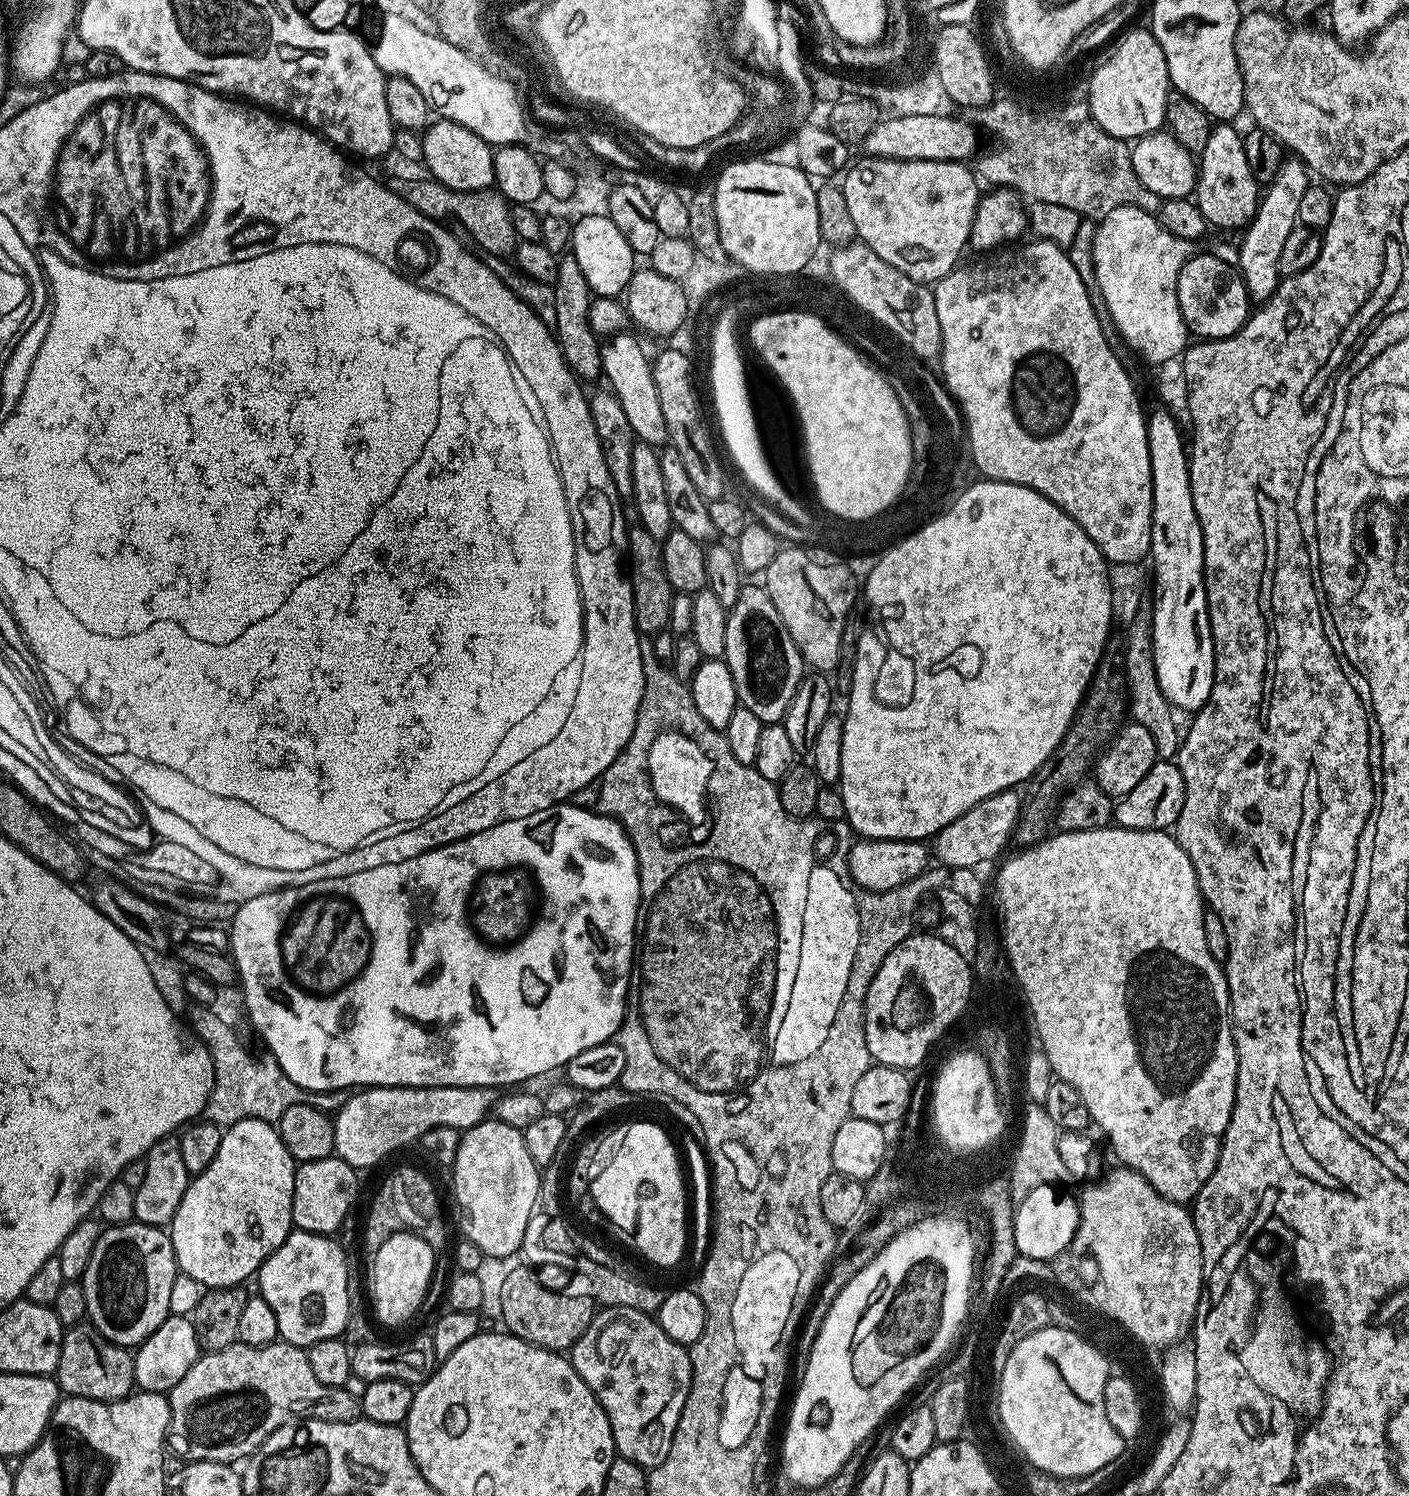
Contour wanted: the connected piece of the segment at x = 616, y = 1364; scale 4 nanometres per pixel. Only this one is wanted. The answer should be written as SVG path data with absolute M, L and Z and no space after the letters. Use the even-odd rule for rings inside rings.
M601 1307L578 1342L572 1345L570 1359L576 1373L584 1379L597 1402L604 1407L617 1453L643 1468L653 1468L664 1462L692 1384L688 1348L674 1342L649 1313L629 1308Z

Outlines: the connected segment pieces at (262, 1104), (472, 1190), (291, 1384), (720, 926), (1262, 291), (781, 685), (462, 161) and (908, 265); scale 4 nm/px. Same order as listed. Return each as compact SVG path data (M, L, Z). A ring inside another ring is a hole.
M189 1007L186 1020L192 1035L203 1042L214 1062L214 1086L208 1099L206 1116L211 1123L220 1125L221 1129L227 1130L243 1120L279 1122L282 1114L286 1114L286 1110L290 1110L290 1106L295 1104L309 1104L323 1112L335 1114L348 1101L349 1093L345 1089L339 1088L333 1092L307 1092L305 1088L299 1088L280 1069L279 1064L259 1064L247 1052L249 1049L246 1045L235 1036L231 1026L222 1022L222 1019L212 1012L211 1007Z
M495 1118L475 1124L461 1135L450 1173L466 1239L488 1258L519 1253L527 1224L538 1208L541 1177L530 1154L526 1154L523 1131Z
M235 1342L226 1346L225 1349L217 1352L204 1352L197 1356L194 1366L190 1366L190 1370L186 1370L186 1378L182 1378L182 1382L178 1382L178 1386L174 1386L172 1391L167 1393L168 1405L172 1411L172 1421L168 1427L167 1447L172 1448L180 1456L185 1456L185 1461L193 1460L209 1460L210 1462L218 1462L219 1464L232 1464L236 1460L243 1461L252 1455L259 1448L260 1443L274 1430L278 1430L284 1424L299 1422L302 1420L325 1420L326 1422L354 1422L361 1419L360 1402L354 1398L350 1398L350 1394L346 1394L344 1387L335 1388L334 1386L322 1386L322 1382L318 1382L314 1372L310 1370L310 1362L305 1349L298 1348L294 1344L286 1344L277 1342L267 1344L261 1348L254 1346L246 1346L245 1344Z
M696 864L696 868L680 872L652 912L648 948L644 948L644 976L648 976L644 1020L648 1020L645 1028L650 1043L656 1044L655 1052L668 1064L676 1064L684 1076L692 1076L700 1088L732 1088L740 1080L752 1080L760 1071L772 1076L772 1068L780 1068L770 1034L780 976L776 948L780 948L780 940L772 928L772 912L748 876L740 876L724 864Z
M1294 156L1285 159L1279 173L1265 189L1265 196L1263 193L1257 203L1252 223L1243 229L1244 241L1240 244L1238 271L1253 301L1265 302L1276 292L1276 285L1282 279L1280 274L1282 246L1286 246L1290 230L1294 230L1297 226L1298 205L1302 202L1302 196L1308 189L1309 183L1310 174L1305 169L1303 161Z
M745 586L734 607L728 612L726 622L726 650L723 661L728 665L734 678L737 701L746 710L758 714L758 718L766 724L778 724L788 713L790 702L798 690L801 680L806 675L806 665L800 657L798 646L794 646L794 638L790 638L790 630L786 630L786 622L782 622L782 614L774 610L774 602L770 602L770 594L763 586Z
M443 118L437 119L437 124L434 122L429 123L427 125L426 131L423 133L423 146L424 146L424 156L422 159L423 166L429 168L431 179L437 180L439 184L445 184L448 188L451 188L454 192L477 192L478 190L482 190L483 188L491 188L495 185L496 179L494 178L494 148L493 145L488 144L480 137L478 134L474 134L470 131L466 126L462 126L461 124L455 124L453 120L445 120Z
M864 158L861 164L855 164L847 169L843 177L842 191L846 207L850 210L850 218L854 218L857 237L870 250L874 250L878 258L890 262L890 266L911 280L932 286L944 276L949 276L953 268L957 267L959 260L956 259L960 251L968 244L973 214L982 195L981 185L973 169L967 163L954 160Z

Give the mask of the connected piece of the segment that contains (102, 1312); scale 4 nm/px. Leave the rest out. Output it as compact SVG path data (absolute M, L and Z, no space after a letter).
M139 1222L105 1227L82 1277L87 1319L105 1340L135 1349L168 1319L170 1286L177 1271L172 1238L163 1227Z

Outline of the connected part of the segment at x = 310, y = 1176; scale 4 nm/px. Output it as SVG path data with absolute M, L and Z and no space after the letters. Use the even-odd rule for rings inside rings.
M333 1154L321 1160L305 1160L297 1167L294 1178L292 1223L302 1232L336 1234L356 1200L357 1169Z

